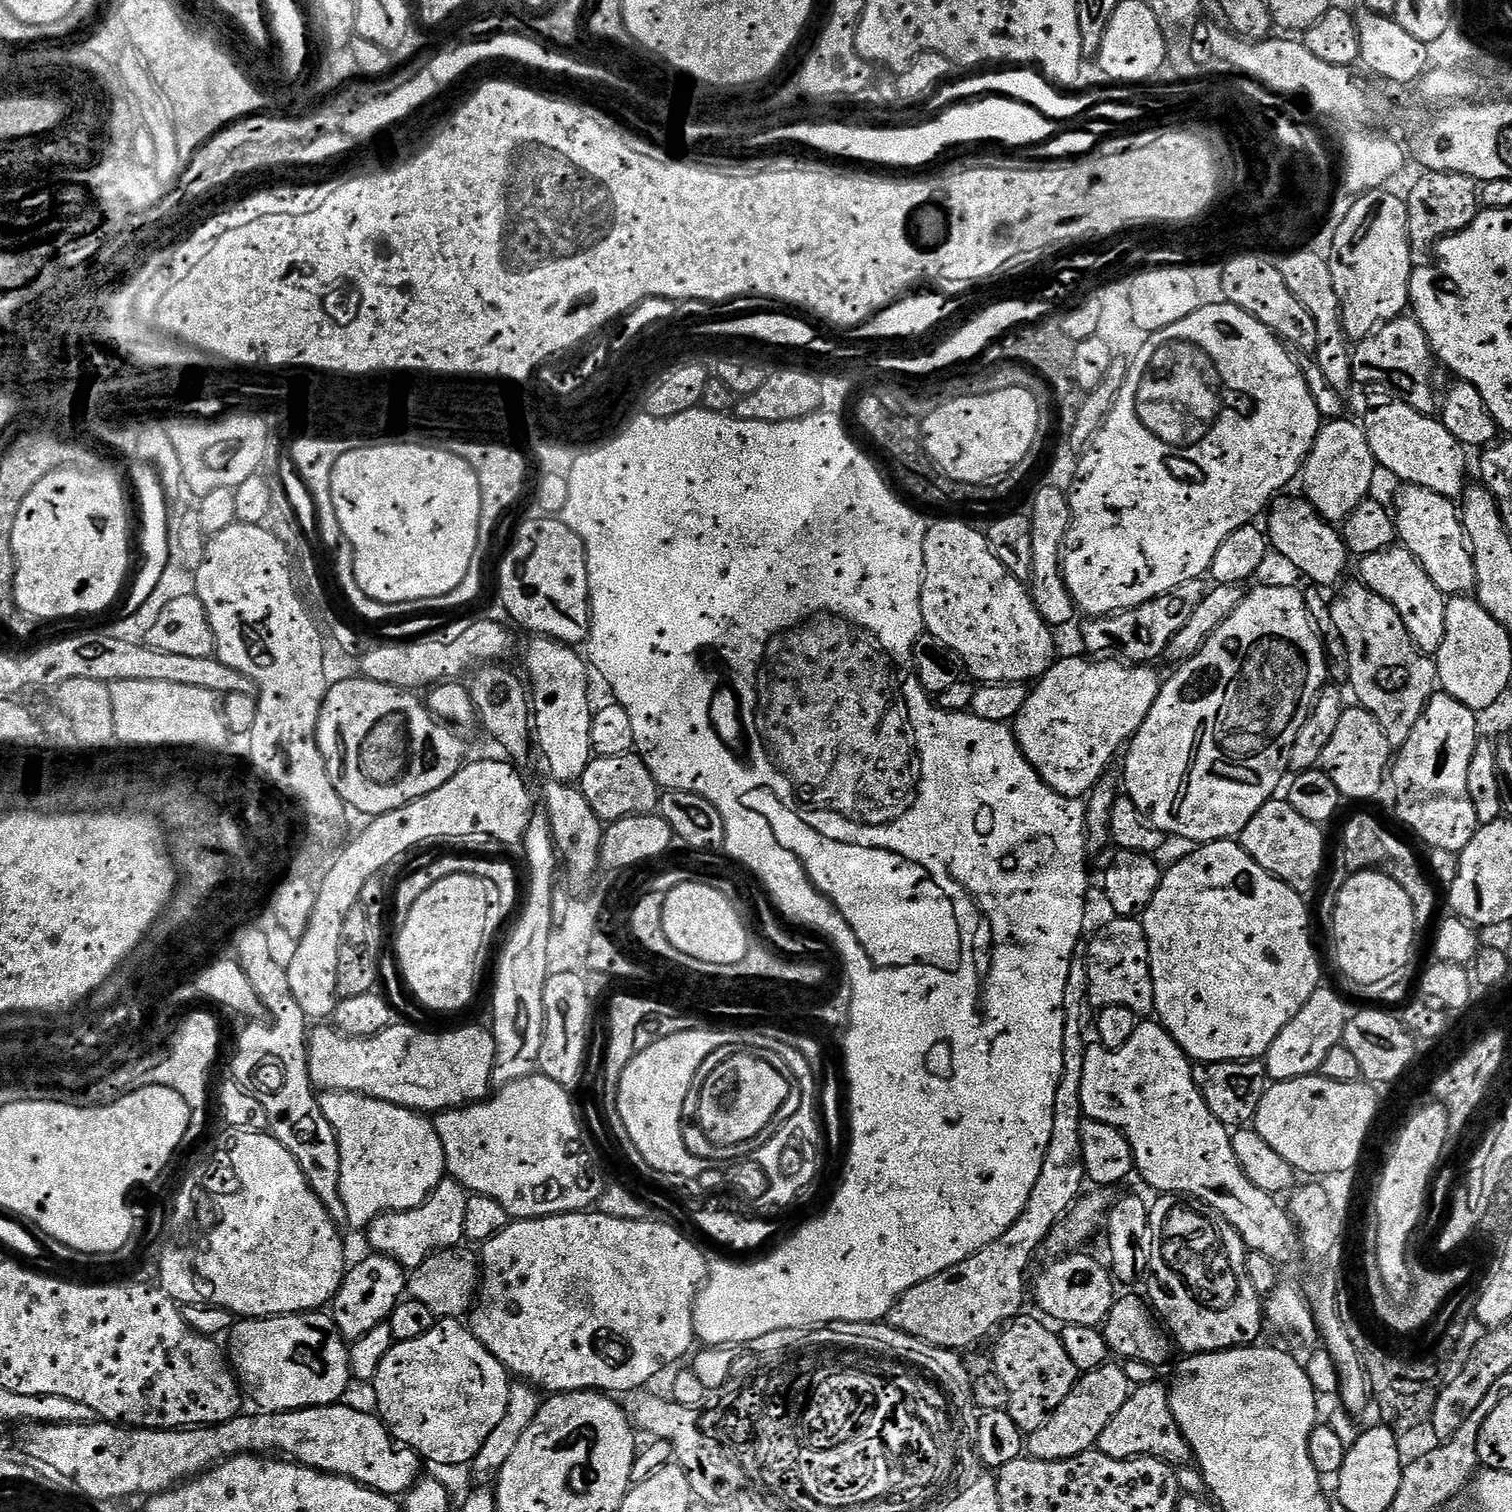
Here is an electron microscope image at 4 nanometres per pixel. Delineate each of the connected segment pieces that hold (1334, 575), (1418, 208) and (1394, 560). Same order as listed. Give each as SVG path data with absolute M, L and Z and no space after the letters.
M1277 499L1267 513L1269 516L1266 535L1271 551L1275 555L1277 552L1282 559L1289 560L1306 579L1313 580L1316 584L1339 585L1345 579L1344 571L1348 568L1348 560L1350 561L1350 553L1344 545L1343 535L1337 529L1335 532L1332 529L1335 527L1329 521L1323 520L1307 500L1284 499Z
M1425 171L1424 177L1406 192L1408 201L1408 237L1413 253L1435 249L1441 240L1461 232L1474 222L1481 211L1477 181L1457 172Z
M1393 546L1383 552L1359 557L1358 564L1359 579L1364 587L1369 588L1373 596L1386 598L1386 602L1402 614L1402 622L1406 622L1406 630L1421 652L1434 654L1442 646L1442 638L1446 634L1446 597L1434 582L1430 582L1430 574L1422 570L1418 558L1403 546Z

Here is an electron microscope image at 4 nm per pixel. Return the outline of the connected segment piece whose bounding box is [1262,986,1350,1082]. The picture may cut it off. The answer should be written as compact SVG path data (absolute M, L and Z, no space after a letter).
M1327 986L1317 988L1314 994L1310 994L1306 1006L1302 1006L1302 1010L1298 1010L1286 1026L1282 1026L1282 1034L1274 1038L1270 1050L1262 1057L1269 1081L1297 1080L1303 1076L1317 1075L1322 1062L1326 1062L1326 1054L1342 1043L1349 1015L1350 1009L1334 989Z

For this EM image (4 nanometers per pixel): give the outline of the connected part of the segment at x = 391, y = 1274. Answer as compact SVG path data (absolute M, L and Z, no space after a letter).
M368 1254L365 1260L349 1267L344 1273L344 1281L332 1299L330 1315L344 1335L345 1340L351 1342L362 1338L362 1334L370 1334L374 1326L387 1324L392 1312L405 1299L408 1287L408 1276L405 1268L394 1258L379 1254Z

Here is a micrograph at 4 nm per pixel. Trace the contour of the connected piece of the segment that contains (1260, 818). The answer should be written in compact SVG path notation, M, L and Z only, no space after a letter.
M1273 798L1264 803L1262 810L1258 810L1258 814L1250 818L1250 822L1246 822L1238 843L1246 850L1246 854L1250 854L1250 858L1254 858L1254 862L1258 862L1258 866L1262 866L1262 870L1286 882L1295 892L1309 894L1308 892L1315 890L1316 883L1320 880L1320 871L1324 868L1324 831L1321 825L1302 818L1302 814L1298 814L1298 810L1294 810L1287 799Z

